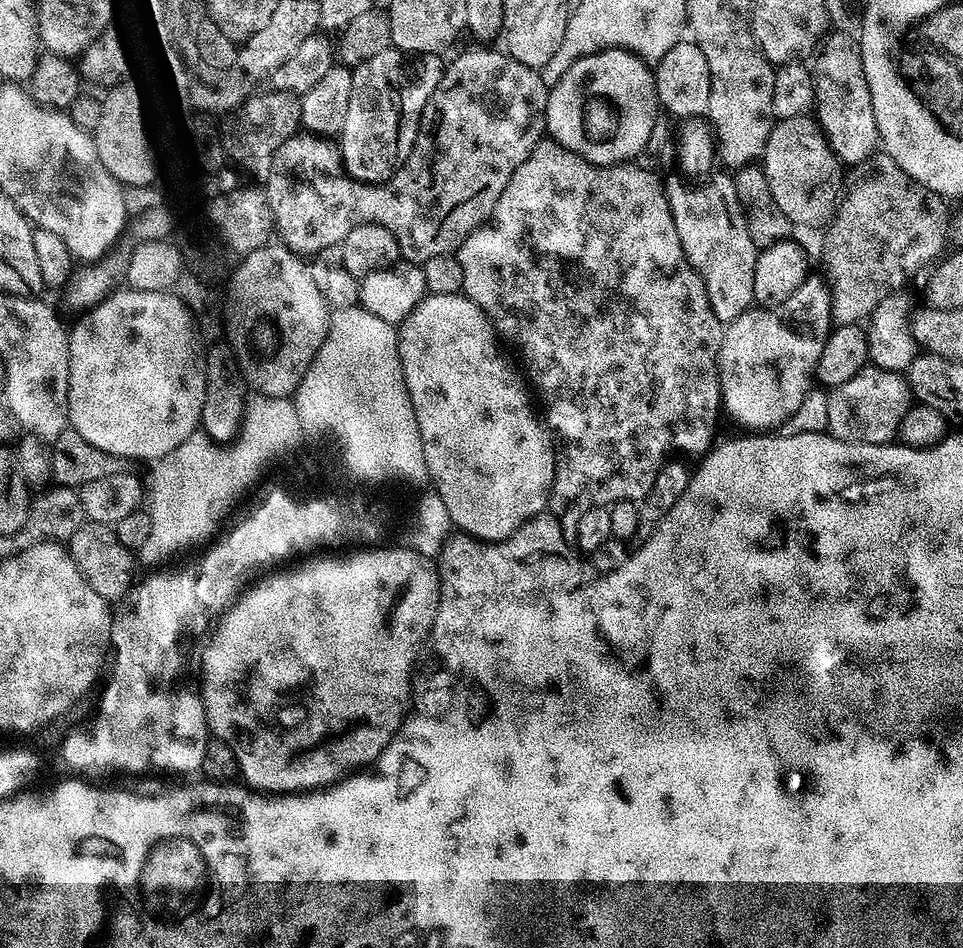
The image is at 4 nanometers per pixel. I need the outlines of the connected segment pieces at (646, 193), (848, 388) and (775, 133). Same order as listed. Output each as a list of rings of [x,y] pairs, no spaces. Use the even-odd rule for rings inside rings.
[[[545,138],[541,140],[538,146],[534,146],[530,158],[528,158],[522,166],[518,166],[518,170],[514,170],[510,182],[506,182],[506,190],[502,190],[500,200],[494,206],[490,219],[481,224],[475,231],[471,232],[454,253],[457,262],[462,266],[462,280],[464,282],[462,289],[463,295],[473,300],[474,303],[487,314],[488,320],[492,323],[492,327],[495,328],[497,337],[499,337],[501,341],[509,340],[509,342],[520,351],[520,356],[524,359],[524,368],[528,371],[529,377],[527,376],[527,379],[530,381],[530,384],[530,379],[532,379],[533,385],[531,384],[531,387],[534,389],[534,392],[534,387],[536,387],[537,393],[535,392],[535,395],[538,397],[538,400],[538,395],[540,395],[540,400],[544,403],[544,412],[542,408],[543,419],[546,421],[551,435],[558,441],[558,447],[556,448],[556,469],[554,470],[554,482],[552,483],[552,494],[550,497],[550,512],[551,515],[559,519],[562,530],[564,531],[564,537],[570,542],[575,541],[576,531],[578,530],[578,518],[582,518],[582,514],[586,514],[586,510],[611,506],[618,503],[619,500],[636,500],[646,494],[650,494],[650,486],[654,486],[654,478],[658,478],[660,469],[664,467],[666,461],[671,457],[668,456],[671,452],[685,452],[688,456],[700,458],[713,447],[714,441],[717,439],[716,419],[722,416],[722,401],[720,399],[720,369],[716,367],[716,360],[720,356],[720,347],[722,346],[725,325],[720,323],[719,318],[714,314],[714,310],[710,310],[706,286],[702,282],[700,275],[690,266],[690,262],[682,250],[682,242],[678,242],[678,226],[674,226],[674,214],[670,210],[666,184],[663,179],[660,181],[658,177],[660,176],[657,175],[655,171],[643,169],[642,166],[636,162],[592,164],[586,158],[582,158],[578,154],[566,150],[558,141]]]
[[[865,366],[850,382],[842,382],[828,392],[827,431],[834,438],[855,444],[891,444],[913,400],[909,381],[901,373]]]
[[[811,115],[795,116],[785,120],[776,120],[772,132],[764,147],[762,167],[766,174],[766,182],[770,182],[770,194],[774,194],[774,202],[782,214],[794,226],[800,224],[804,228],[823,229],[836,215],[836,206],[842,195],[842,161],[836,157],[834,149],[829,147],[828,138],[820,129],[819,123]]]

